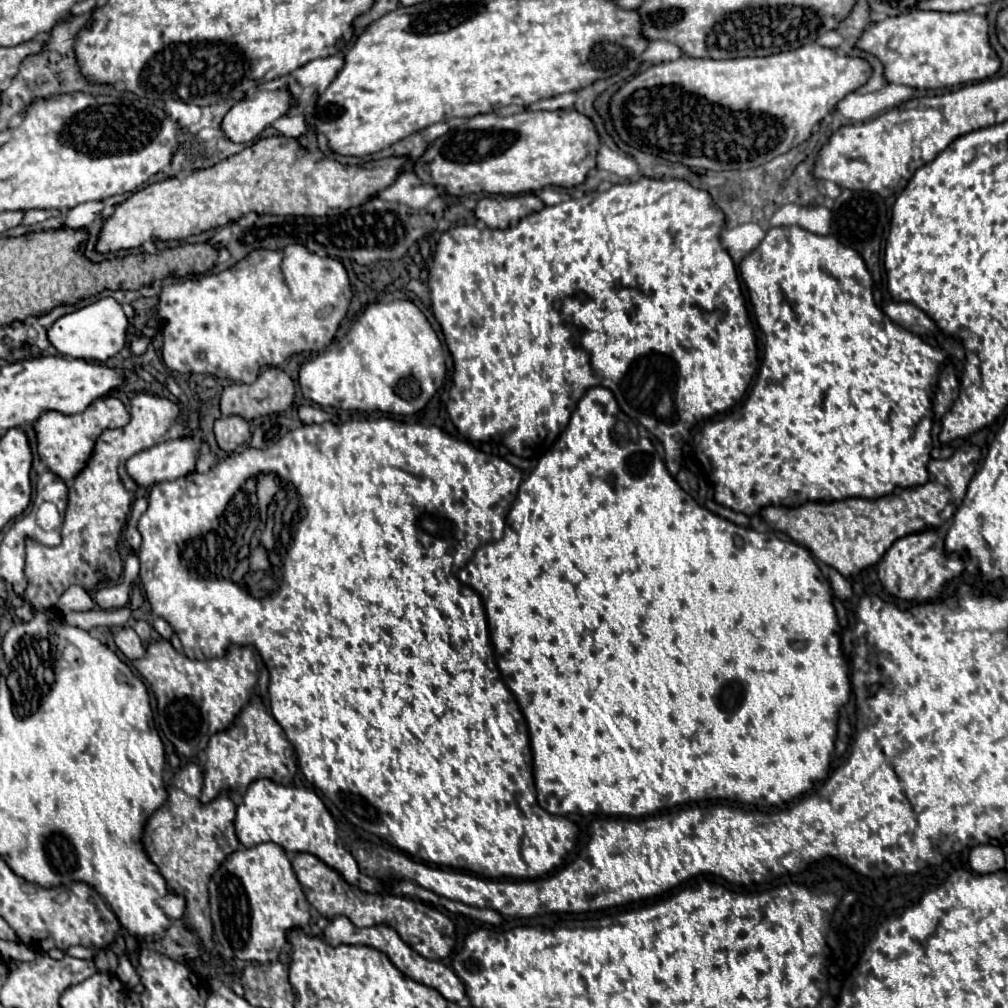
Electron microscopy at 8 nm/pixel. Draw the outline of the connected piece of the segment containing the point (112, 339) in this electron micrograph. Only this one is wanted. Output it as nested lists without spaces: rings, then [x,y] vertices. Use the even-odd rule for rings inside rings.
[[[104,297],[68,315],[62,315],[48,329],[48,341],[64,357],[86,359],[86,361],[106,361],[126,345],[126,325],[128,325],[128,319],[120,303],[114,301],[112,297]]]

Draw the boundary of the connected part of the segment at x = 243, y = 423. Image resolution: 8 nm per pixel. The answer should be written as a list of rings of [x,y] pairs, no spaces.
[[[240,415],[220,417],[214,423],[216,441],[224,451],[234,451],[250,439],[250,423]]]

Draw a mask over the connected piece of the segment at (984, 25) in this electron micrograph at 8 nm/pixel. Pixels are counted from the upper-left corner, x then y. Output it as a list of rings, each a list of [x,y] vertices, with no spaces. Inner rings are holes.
[[[912,11],[874,23],[858,41],[858,47],[884,63],[888,83],[914,89],[948,89],[970,81],[984,81],[1000,71],[1000,57],[990,45],[988,19],[978,13]]]

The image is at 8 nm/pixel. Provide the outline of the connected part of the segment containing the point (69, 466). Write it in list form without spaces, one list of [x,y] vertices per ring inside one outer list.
[[[112,395],[96,399],[92,405],[88,405],[88,409],[84,413],[78,413],[78,415],[62,415],[58,411],[46,411],[34,425],[40,461],[52,473],[56,473],[60,479],[64,479],[68,483],[86,465],[86,461],[94,449],[96,437],[106,429],[124,427],[128,421],[130,421],[128,409],[124,407],[124,403],[120,399],[116,399]]]

